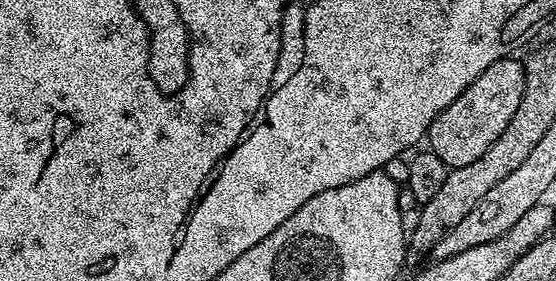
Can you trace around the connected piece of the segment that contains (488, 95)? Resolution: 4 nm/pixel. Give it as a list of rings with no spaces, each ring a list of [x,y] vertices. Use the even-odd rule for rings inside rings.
[[[515,56],[489,64],[489,68],[485,68],[485,72],[481,72],[481,76],[477,76],[477,80],[473,80],[473,84],[469,84],[469,88],[465,88],[465,92],[461,92],[461,96],[457,96],[457,100],[453,100],[453,104],[449,104],[427,129],[425,142],[431,145],[428,146],[430,153],[436,154],[448,168],[473,164],[477,156],[485,156],[501,132],[509,128],[513,112],[517,112],[521,96],[525,96],[526,79],[524,63],[518,62]]]

